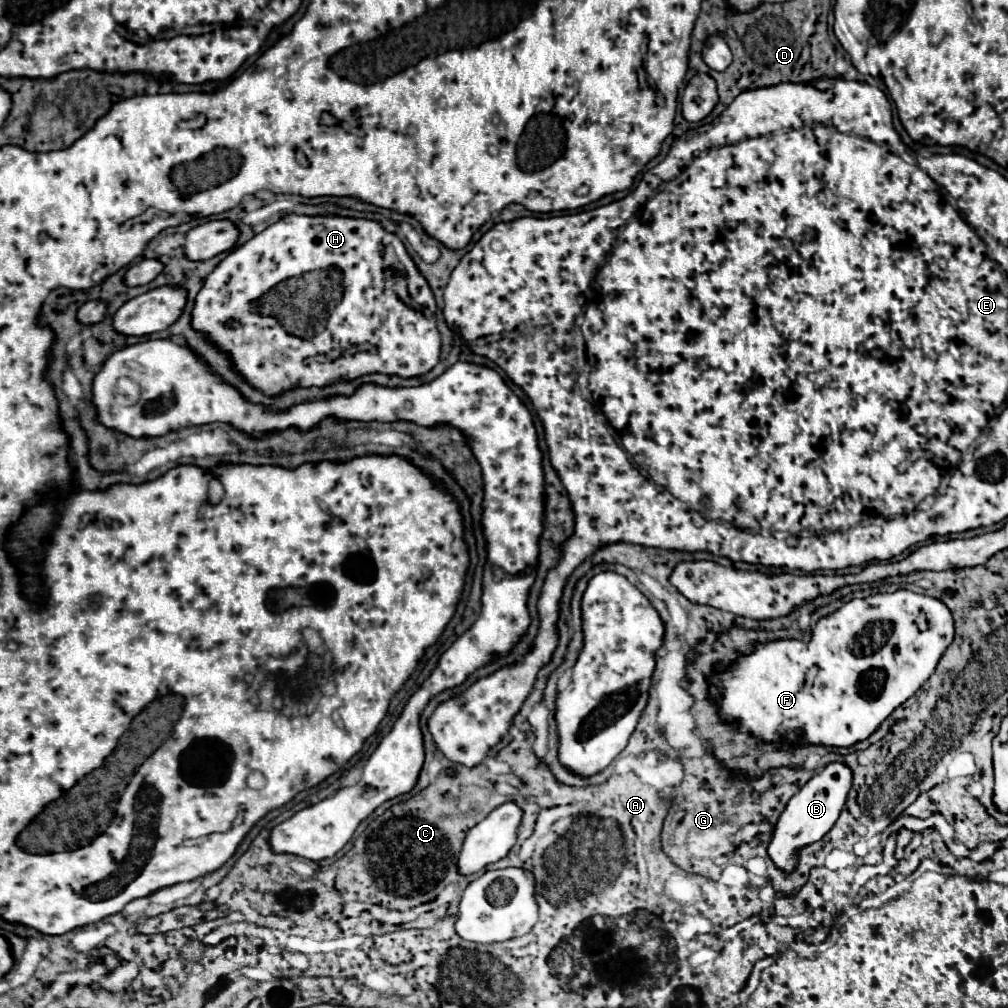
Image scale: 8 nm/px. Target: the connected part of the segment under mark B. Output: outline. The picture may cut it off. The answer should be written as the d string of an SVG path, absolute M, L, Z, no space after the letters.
M829 764L827 768L819 770L785 806L785 810L781 812L775 828L773 828L773 836L771 842L767 846L767 854L773 860L773 864L785 872L791 874L797 870L797 862L799 862L799 850L803 846L809 846L813 842L819 842L837 822L847 792L851 788L851 770L845 764Z

